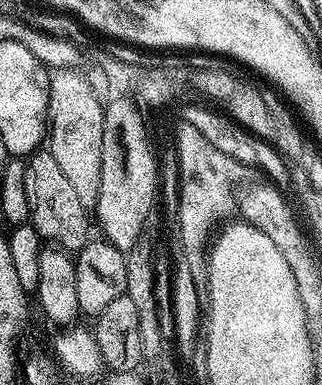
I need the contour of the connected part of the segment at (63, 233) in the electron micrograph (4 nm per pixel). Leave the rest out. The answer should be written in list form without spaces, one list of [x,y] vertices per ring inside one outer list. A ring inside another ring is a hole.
[[[41,147],[28,154],[26,164],[26,199],[32,212],[30,223],[45,242],[53,243],[65,251],[79,251],[90,240],[90,209],[78,199],[74,187],[66,180],[60,164],[47,147]]]

